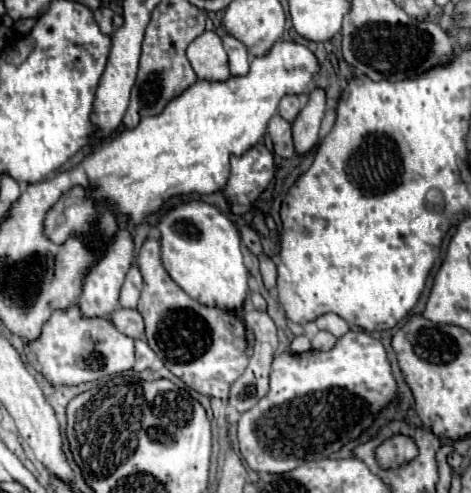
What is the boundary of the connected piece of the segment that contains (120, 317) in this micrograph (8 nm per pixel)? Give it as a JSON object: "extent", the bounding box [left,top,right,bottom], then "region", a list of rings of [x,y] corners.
{"extent":[110,309,144,339],"region":[[[118,309],[110,315],[110,319],[118,327],[118,331],[122,331],[132,339],[138,339],[144,335],[144,321],[136,309]]]}

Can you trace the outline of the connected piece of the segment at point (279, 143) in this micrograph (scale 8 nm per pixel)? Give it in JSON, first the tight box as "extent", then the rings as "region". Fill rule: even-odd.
{"extent":[268,115,296,157],"region":[[[274,115],[270,119],[270,125],[268,125],[268,135],[272,139],[272,145],[274,145],[274,153],[278,157],[294,157],[296,155],[296,149],[294,149],[294,143],[292,143],[292,123],[290,121],[282,121],[280,115]]]}

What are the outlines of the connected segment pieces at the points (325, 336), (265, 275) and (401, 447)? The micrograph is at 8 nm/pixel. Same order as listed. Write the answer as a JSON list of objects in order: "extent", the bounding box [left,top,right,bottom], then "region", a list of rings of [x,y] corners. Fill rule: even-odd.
[{"extent":[312,331,336,351],"region":[[[318,331],[314,337],[312,337],[312,349],[322,349],[322,351],[328,351],[336,345],[336,337],[328,331]]]},{"extent":[260,255,276,289],"region":[[[260,255],[260,273],[262,273],[262,279],[264,279],[264,285],[268,289],[272,289],[276,285],[276,265],[274,261],[268,257],[268,255]]]},{"extent":[376,435,418,467],"region":[[[396,435],[388,441],[384,441],[378,451],[376,451],[376,457],[378,457],[378,463],[382,467],[398,467],[398,465],[404,465],[408,463],[410,459],[414,459],[418,455],[418,449],[416,449],[416,443],[404,435]]]}]

